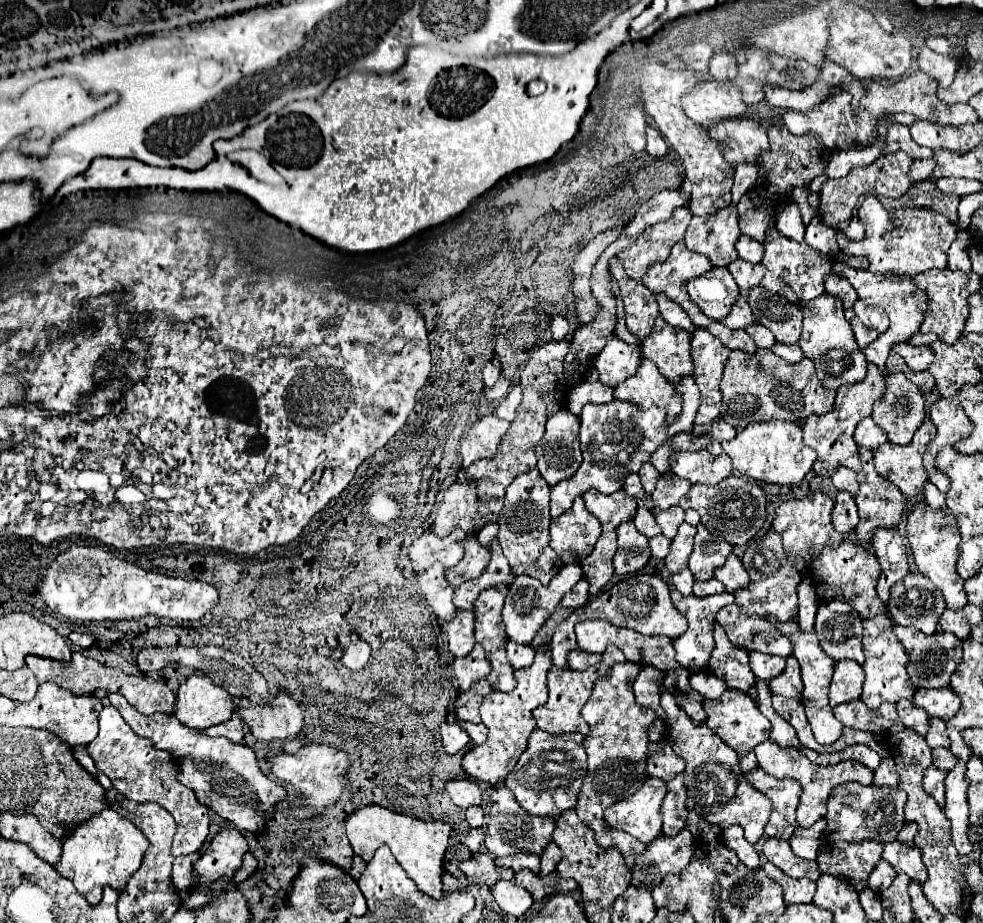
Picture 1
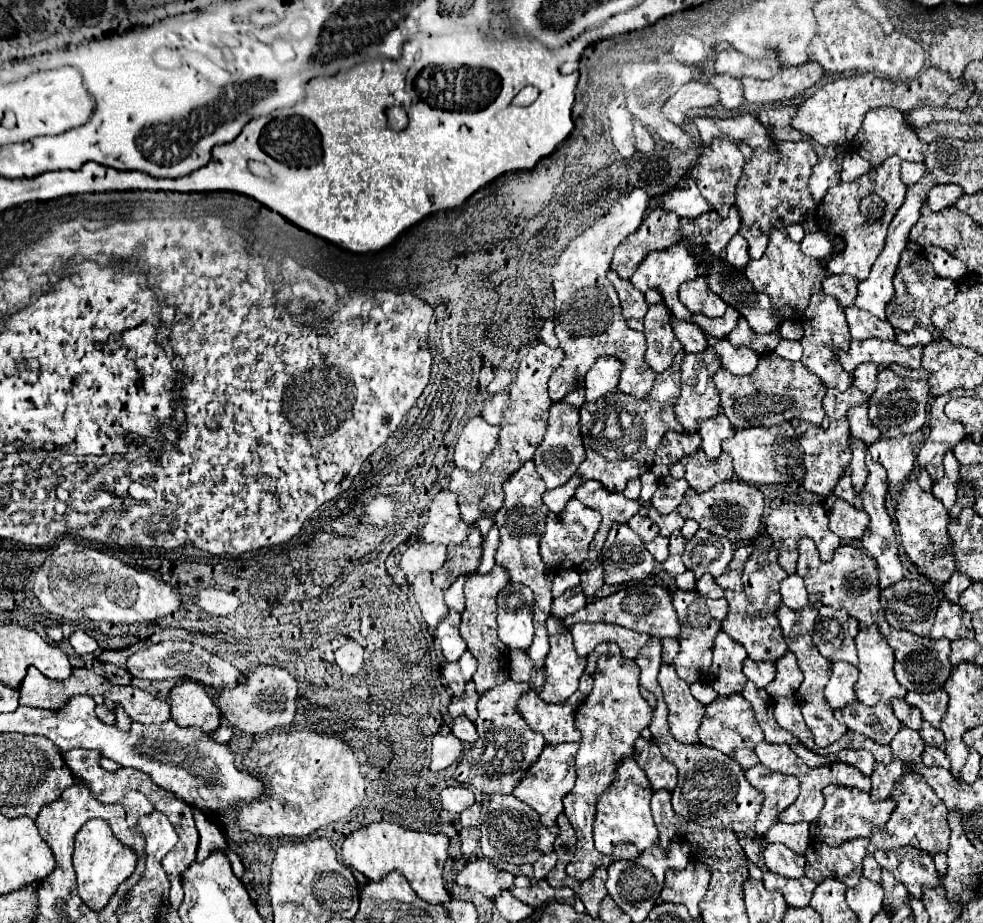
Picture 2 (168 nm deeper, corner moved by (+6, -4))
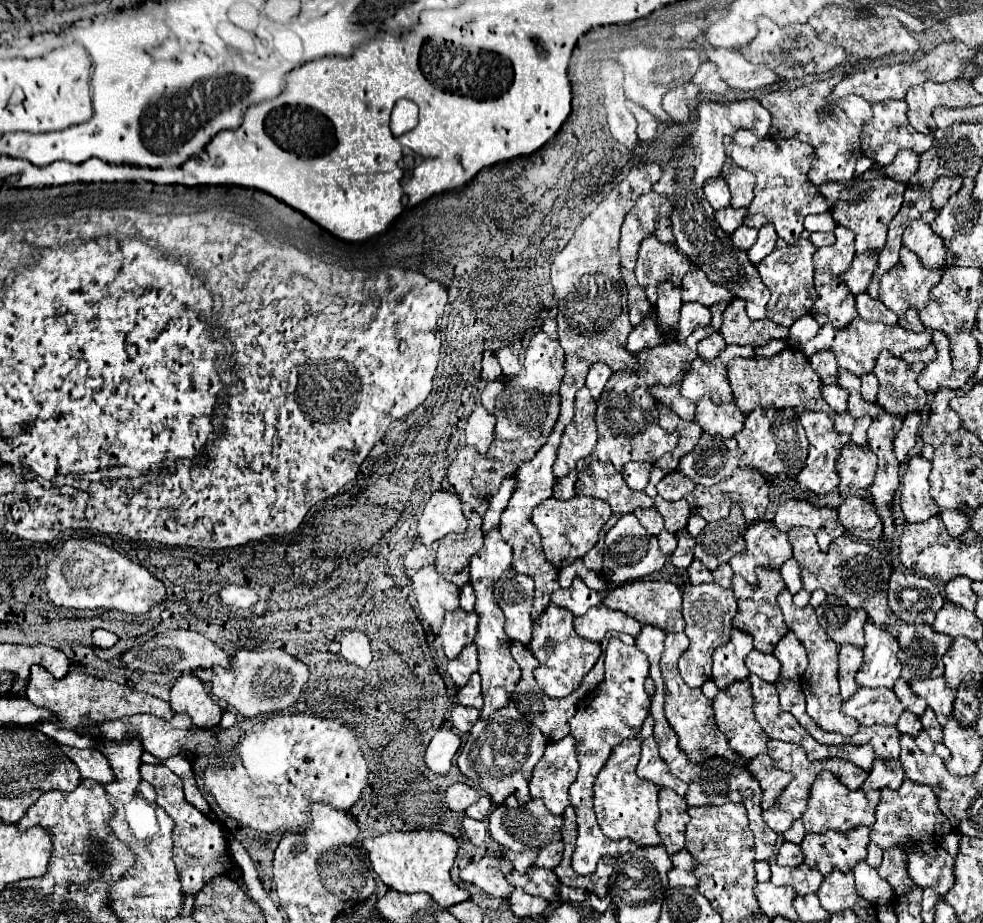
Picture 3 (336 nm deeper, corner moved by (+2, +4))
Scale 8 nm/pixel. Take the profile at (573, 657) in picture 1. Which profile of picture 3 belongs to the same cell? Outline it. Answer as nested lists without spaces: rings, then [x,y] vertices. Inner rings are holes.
[[[549,604],[545,614],[539,618],[539,624],[533,624],[533,640],[529,650],[539,658],[539,668],[535,670],[535,680],[539,688],[551,698],[563,698],[571,694],[583,680],[583,676],[593,668],[601,654],[601,646],[589,640],[583,640],[573,630],[571,612]]]

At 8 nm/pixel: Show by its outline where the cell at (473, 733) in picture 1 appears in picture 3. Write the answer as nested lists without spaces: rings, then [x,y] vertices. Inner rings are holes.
[[[457,704],[457,706],[453,708],[453,712],[451,712],[453,726],[455,726],[461,734],[469,732],[477,718],[479,718],[479,710],[477,710],[477,708],[471,708],[471,706],[461,706],[461,704]]]

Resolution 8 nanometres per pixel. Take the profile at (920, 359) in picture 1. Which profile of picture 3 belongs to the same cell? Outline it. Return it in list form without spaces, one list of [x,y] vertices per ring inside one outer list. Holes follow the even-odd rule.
[[[855,318],[843,330],[835,330],[831,324],[821,326],[821,330],[817,332],[817,336],[813,340],[801,344],[801,350],[805,356],[811,356],[813,352],[819,352],[821,348],[831,348],[835,352],[841,368],[849,370],[855,376],[863,376],[873,370],[875,360],[881,350],[889,350],[893,356],[903,356],[909,350],[923,350],[923,348],[927,348],[927,344],[931,344],[931,330],[917,334],[911,330],[903,330],[899,324],[887,326],[881,322],[865,322],[863,318]]]

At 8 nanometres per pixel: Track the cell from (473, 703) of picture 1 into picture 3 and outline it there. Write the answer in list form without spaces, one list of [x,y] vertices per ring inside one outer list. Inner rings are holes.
[[[473,674],[469,682],[457,692],[457,702],[463,706],[475,706],[477,710],[483,708],[483,698],[481,698],[481,680],[479,674]]]

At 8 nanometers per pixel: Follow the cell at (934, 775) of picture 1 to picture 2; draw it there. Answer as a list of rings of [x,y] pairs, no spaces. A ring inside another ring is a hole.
[[[905,772],[891,790],[891,798],[895,800],[895,810],[885,826],[875,826],[871,832],[871,842],[867,850],[873,854],[877,850],[891,850],[903,846],[915,846],[931,856],[939,852],[947,852],[951,830],[947,826],[947,808],[931,790],[931,786],[923,780],[923,776],[915,772]]]

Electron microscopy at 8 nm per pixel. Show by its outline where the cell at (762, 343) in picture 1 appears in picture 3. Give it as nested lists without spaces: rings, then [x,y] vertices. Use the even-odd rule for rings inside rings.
[[[735,298],[723,312],[723,324],[719,328],[727,344],[741,346],[763,346],[771,340],[787,340],[789,328],[779,326],[767,318],[749,320],[745,314],[745,302]]]

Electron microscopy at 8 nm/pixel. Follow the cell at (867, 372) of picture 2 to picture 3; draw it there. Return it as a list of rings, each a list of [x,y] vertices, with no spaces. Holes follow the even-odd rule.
[[[867,374],[867,376],[861,376],[861,382],[863,382],[863,388],[861,388],[861,396],[867,400],[867,402],[875,402],[877,398],[877,390],[879,390],[879,382],[875,378],[875,374]]]

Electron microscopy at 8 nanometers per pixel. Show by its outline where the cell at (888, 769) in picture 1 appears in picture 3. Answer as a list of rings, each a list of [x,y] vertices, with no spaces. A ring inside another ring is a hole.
[[[877,758],[871,772],[869,772],[869,778],[863,782],[861,790],[869,792],[869,790],[881,790],[885,786],[895,790],[895,788],[899,788],[901,782],[903,782],[903,764],[901,764],[901,760]]]

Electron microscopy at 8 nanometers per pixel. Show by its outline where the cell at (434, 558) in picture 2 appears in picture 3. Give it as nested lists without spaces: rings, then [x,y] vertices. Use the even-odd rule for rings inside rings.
[[[413,544],[413,548],[407,552],[407,560],[405,560],[405,568],[407,572],[415,572],[419,570],[423,564],[433,564],[435,562],[435,554],[437,554],[437,544],[431,544],[431,546],[425,546],[425,544]]]

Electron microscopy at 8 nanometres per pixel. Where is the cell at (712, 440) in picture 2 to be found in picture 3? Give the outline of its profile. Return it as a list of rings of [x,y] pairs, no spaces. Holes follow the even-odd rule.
[[[703,396],[697,402],[695,422],[711,436],[719,434],[723,438],[733,438],[743,428],[745,414],[735,406],[735,402],[717,406],[709,396]]]

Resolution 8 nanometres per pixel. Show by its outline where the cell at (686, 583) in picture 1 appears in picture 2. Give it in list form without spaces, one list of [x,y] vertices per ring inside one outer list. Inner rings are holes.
[[[689,570],[677,576],[677,588],[679,590],[695,590],[695,582],[697,582],[697,578]]]

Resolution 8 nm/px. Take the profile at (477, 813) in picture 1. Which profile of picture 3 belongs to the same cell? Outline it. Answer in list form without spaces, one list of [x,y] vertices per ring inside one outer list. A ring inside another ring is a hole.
[[[481,796],[479,802],[471,804],[471,806],[465,810],[465,814],[467,814],[469,818],[475,818],[475,820],[485,820],[489,812],[491,812],[491,798],[489,798],[489,796]]]

